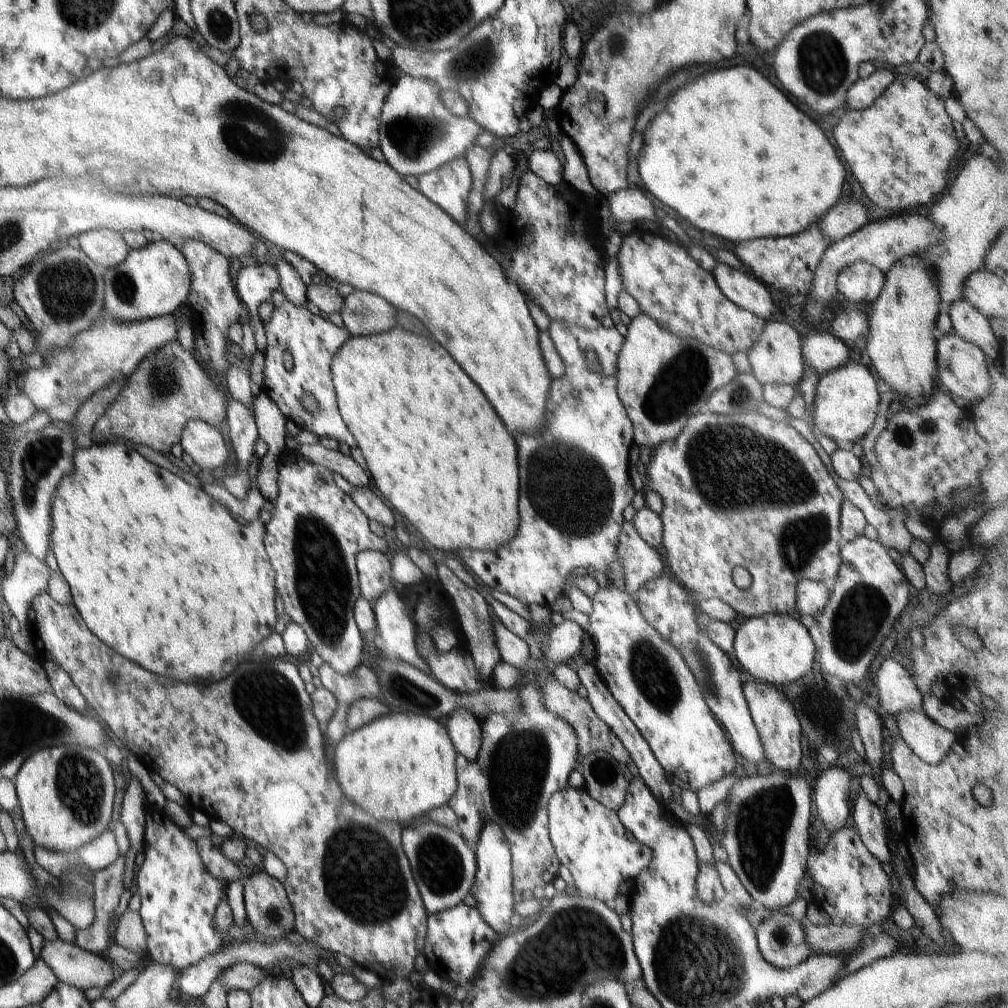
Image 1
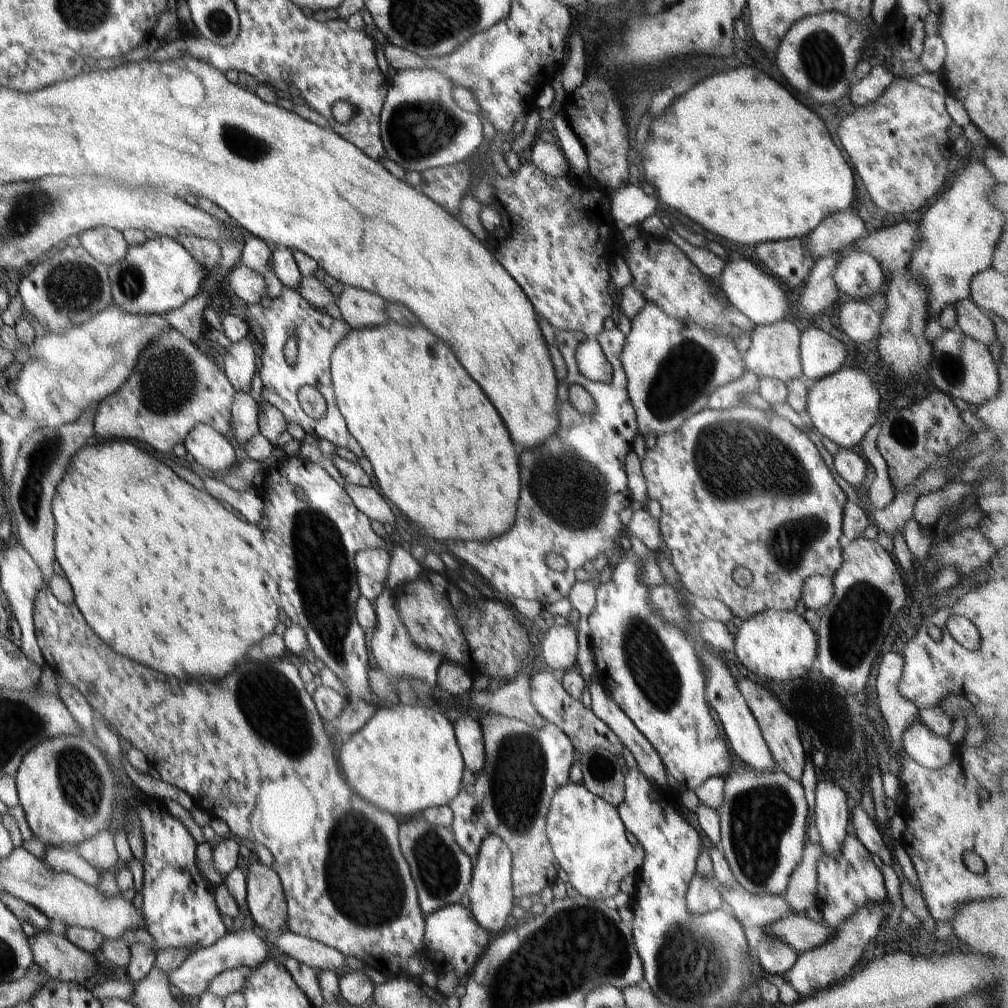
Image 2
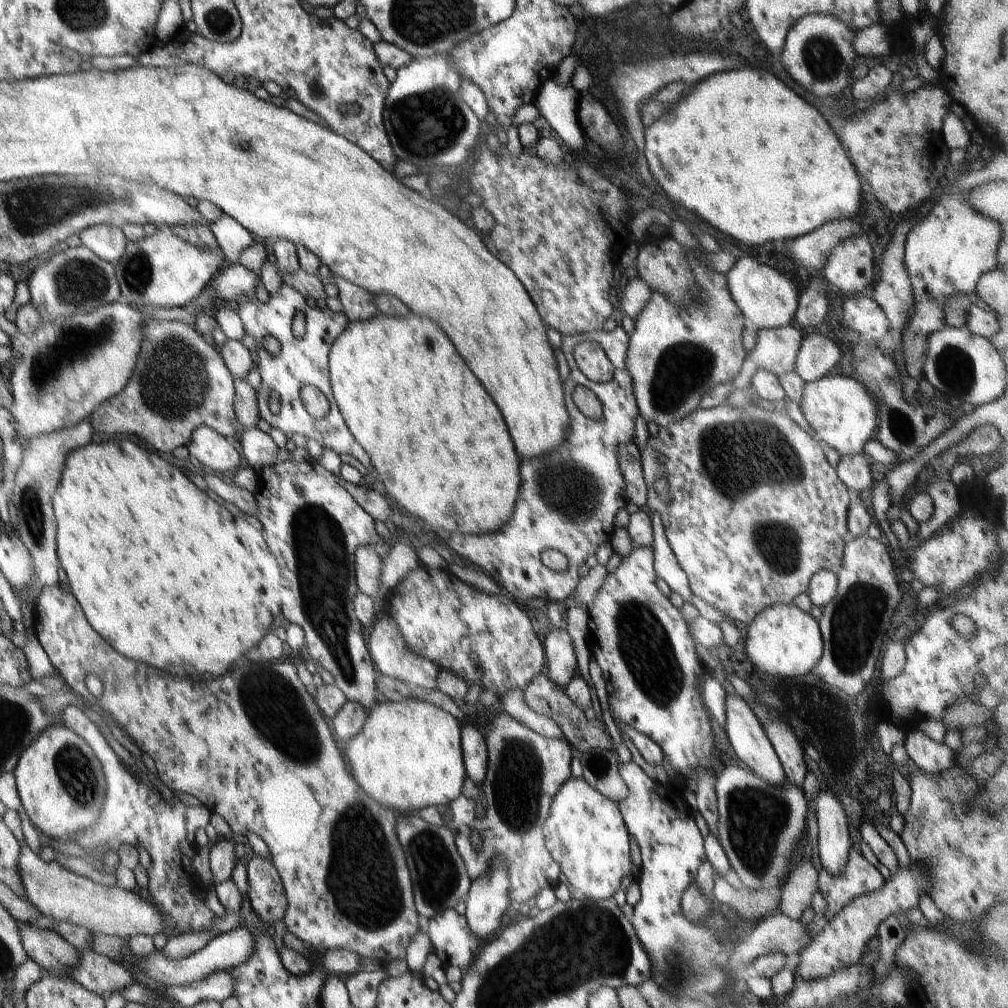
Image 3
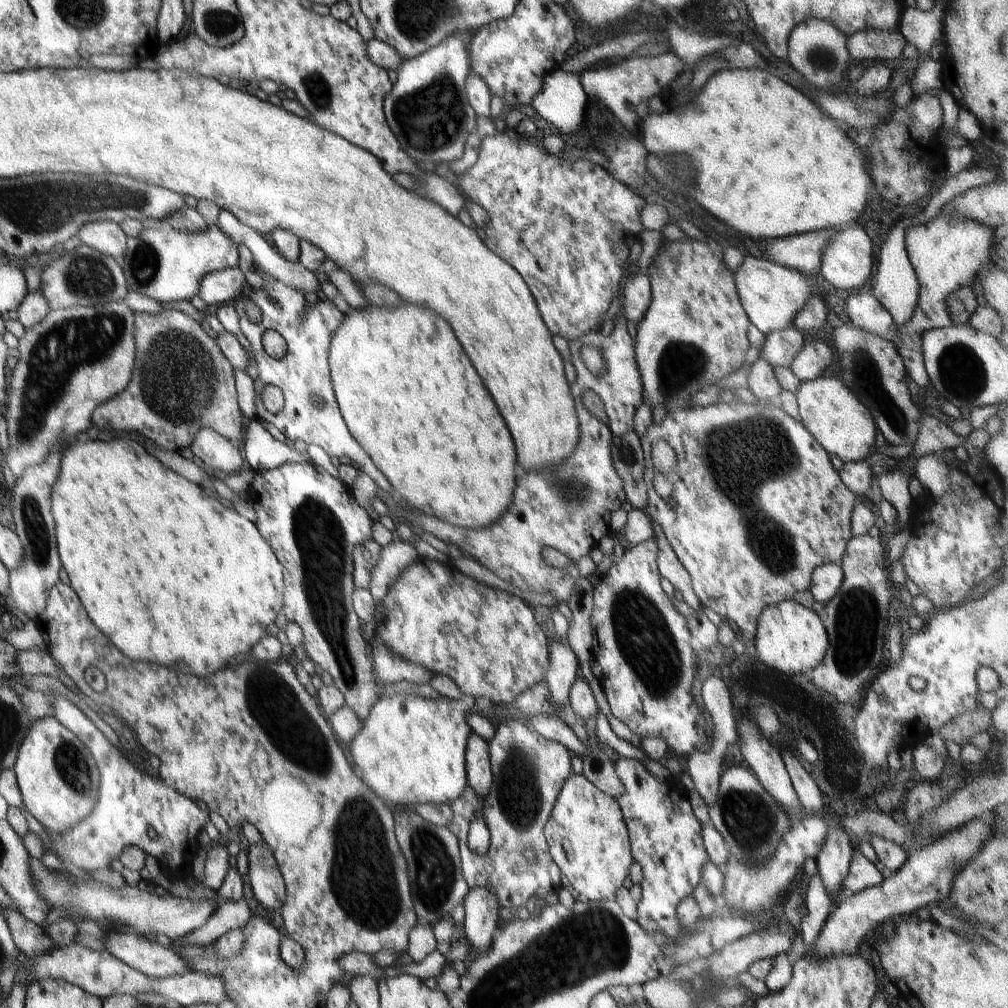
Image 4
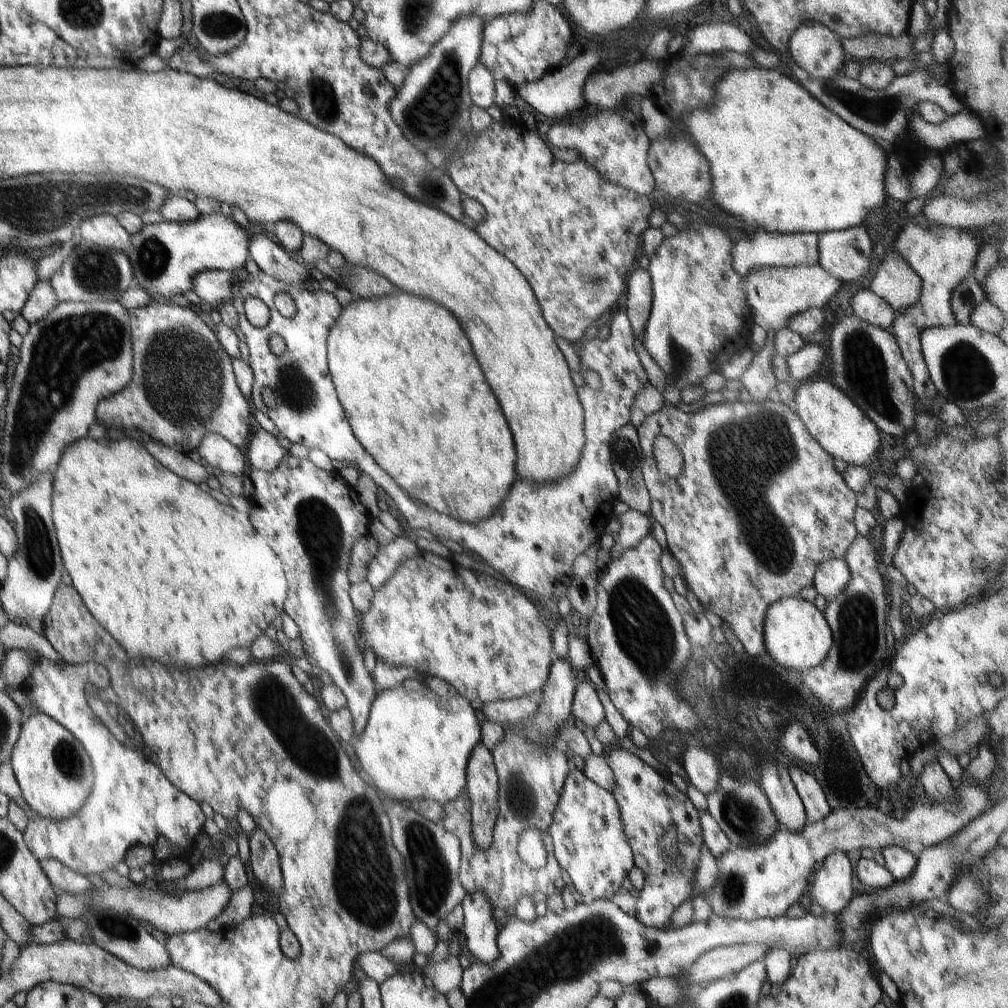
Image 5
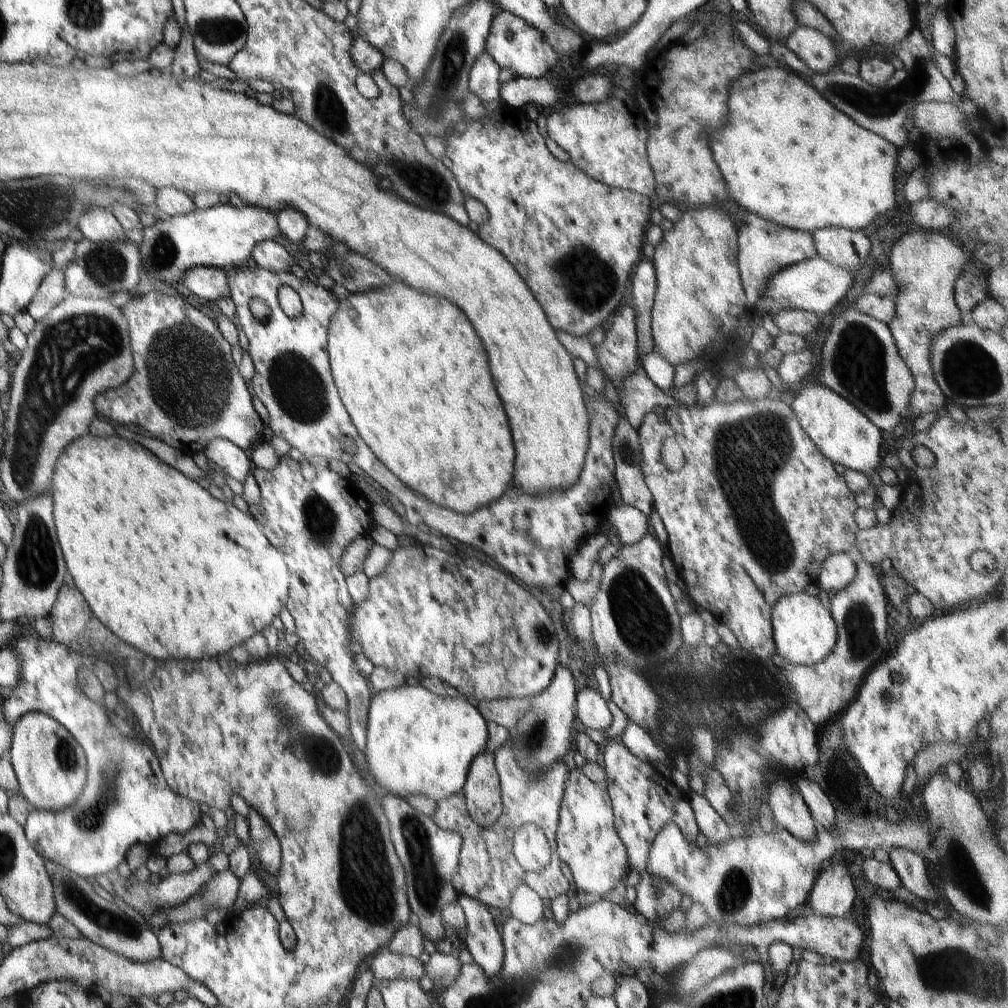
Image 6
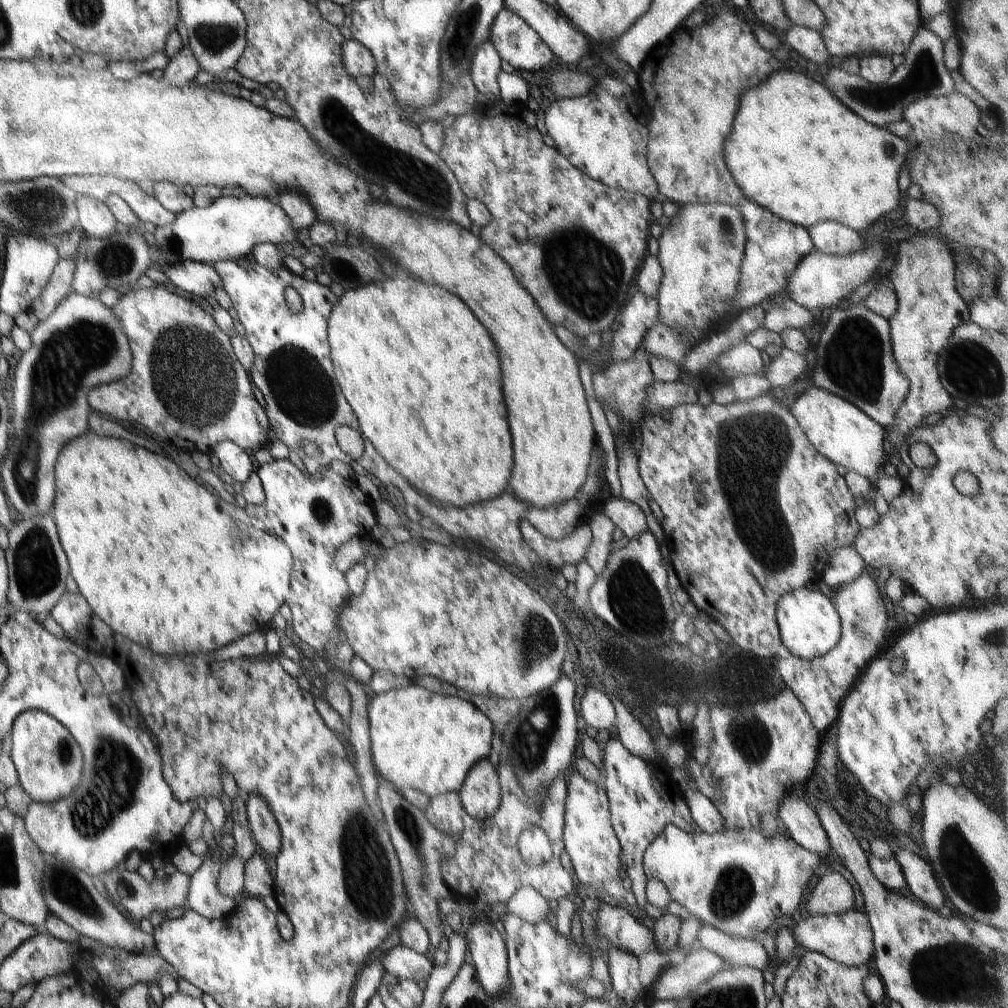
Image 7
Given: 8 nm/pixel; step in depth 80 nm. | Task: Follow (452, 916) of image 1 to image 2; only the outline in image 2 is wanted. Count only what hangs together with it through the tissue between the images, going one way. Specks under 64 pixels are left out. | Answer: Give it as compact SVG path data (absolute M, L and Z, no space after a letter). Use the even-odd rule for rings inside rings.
M460 902L445 906L424 917L425 937L422 952L424 958L434 965L438 975L452 971L463 980L483 955L494 934L484 930L476 922L470 907L464 907Z

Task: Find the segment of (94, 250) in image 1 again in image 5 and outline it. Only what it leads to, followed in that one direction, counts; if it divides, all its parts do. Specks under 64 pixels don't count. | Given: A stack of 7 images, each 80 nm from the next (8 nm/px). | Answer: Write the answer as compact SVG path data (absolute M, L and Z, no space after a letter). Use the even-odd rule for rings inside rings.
M101 214L87 218L80 223L79 228L85 242L121 253L127 253L132 248L131 235L116 217Z

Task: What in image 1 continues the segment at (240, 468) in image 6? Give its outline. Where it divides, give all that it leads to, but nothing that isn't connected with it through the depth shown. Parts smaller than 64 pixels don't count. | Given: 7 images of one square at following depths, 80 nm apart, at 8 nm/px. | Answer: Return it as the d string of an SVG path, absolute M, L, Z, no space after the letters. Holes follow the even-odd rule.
M198 419L189 420L181 432L180 446L201 468L222 468L228 460L228 448L218 429Z

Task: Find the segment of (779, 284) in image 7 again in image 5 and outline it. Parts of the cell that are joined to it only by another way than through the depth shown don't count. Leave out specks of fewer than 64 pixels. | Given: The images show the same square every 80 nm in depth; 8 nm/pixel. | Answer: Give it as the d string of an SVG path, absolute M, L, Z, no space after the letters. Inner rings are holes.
M755 231L750 240L740 240L732 247L731 259L734 270L743 278L755 268L811 267L819 264L819 240L817 233L771 233Z

